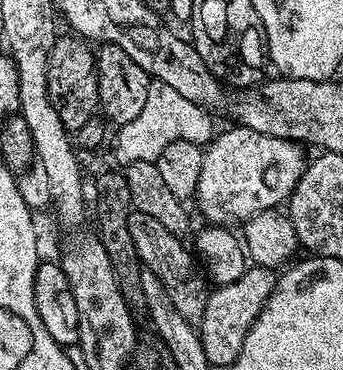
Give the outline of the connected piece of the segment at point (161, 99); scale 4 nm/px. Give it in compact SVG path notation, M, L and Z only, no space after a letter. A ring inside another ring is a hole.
M150 82L147 89L147 101L143 104L143 110L139 112L139 117L127 125L117 127L117 136L113 139L113 155L118 159L118 164L128 165L135 161L156 161L159 153L171 145L171 141L176 139L191 139L194 141L209 141L214 138L213 123L210 112L205 108L195 105L183 97L180 93L175 93L171 85Z

